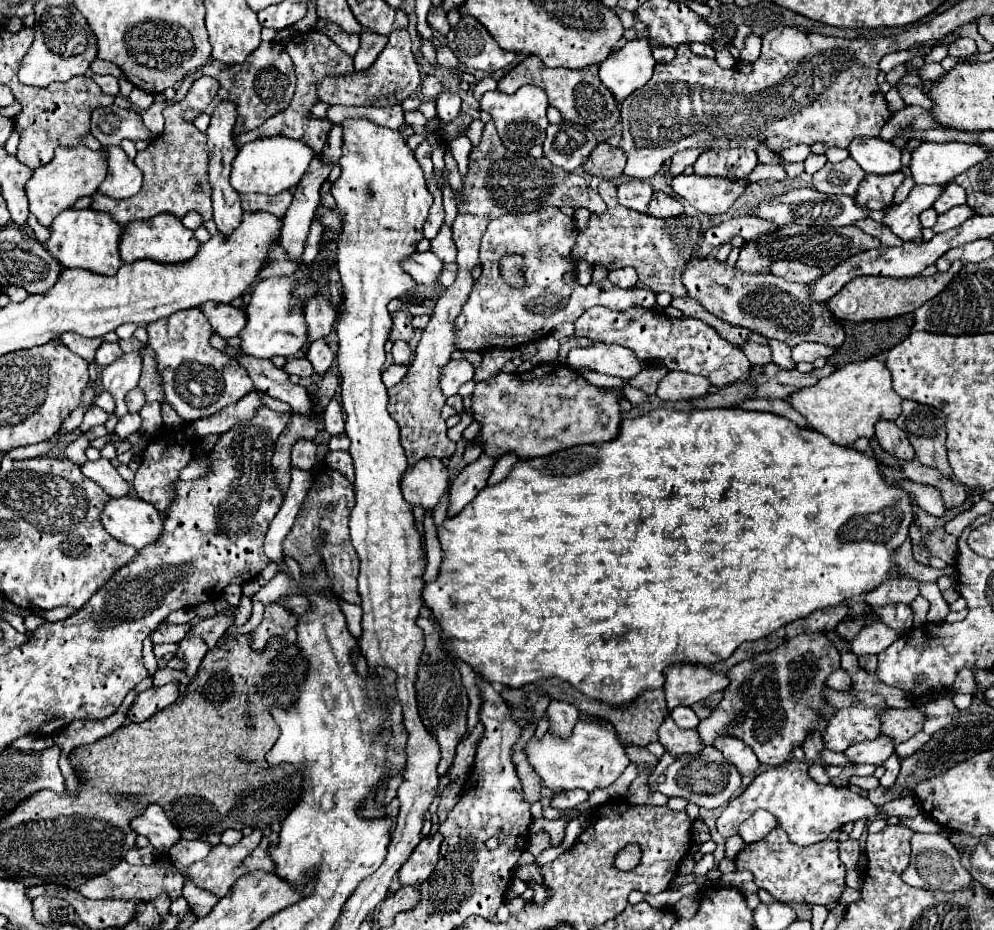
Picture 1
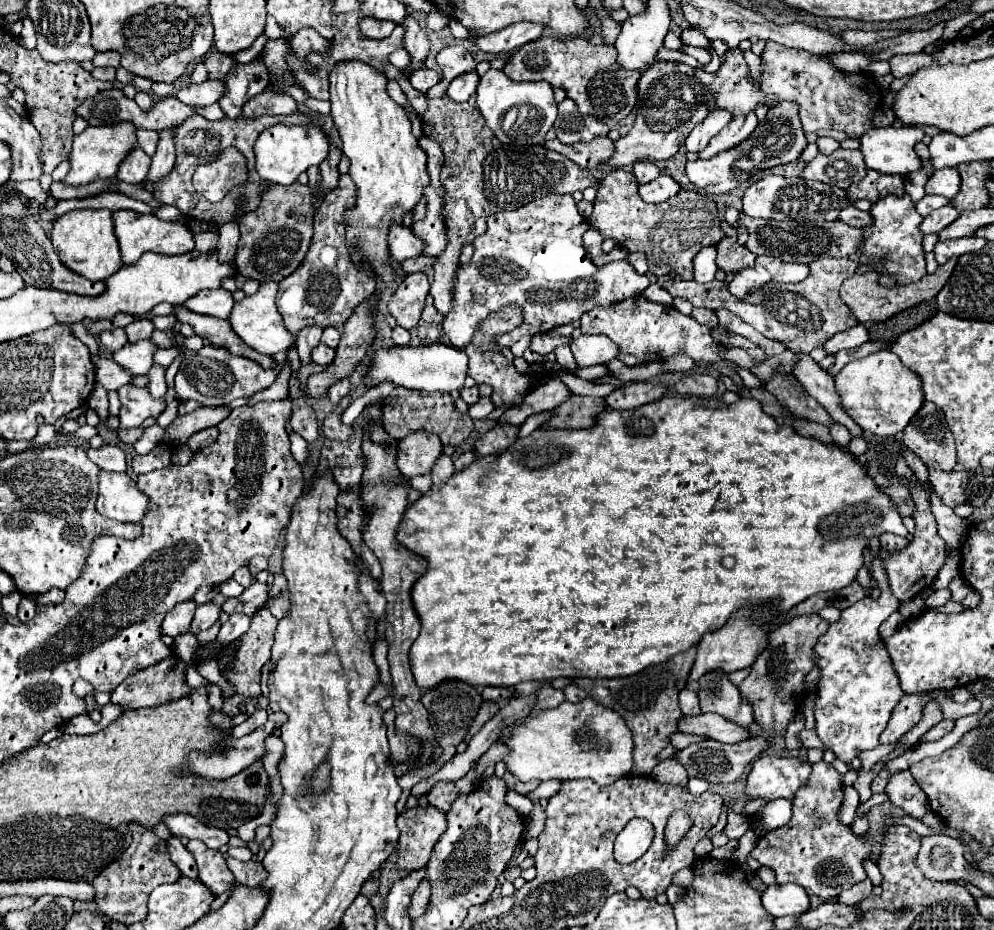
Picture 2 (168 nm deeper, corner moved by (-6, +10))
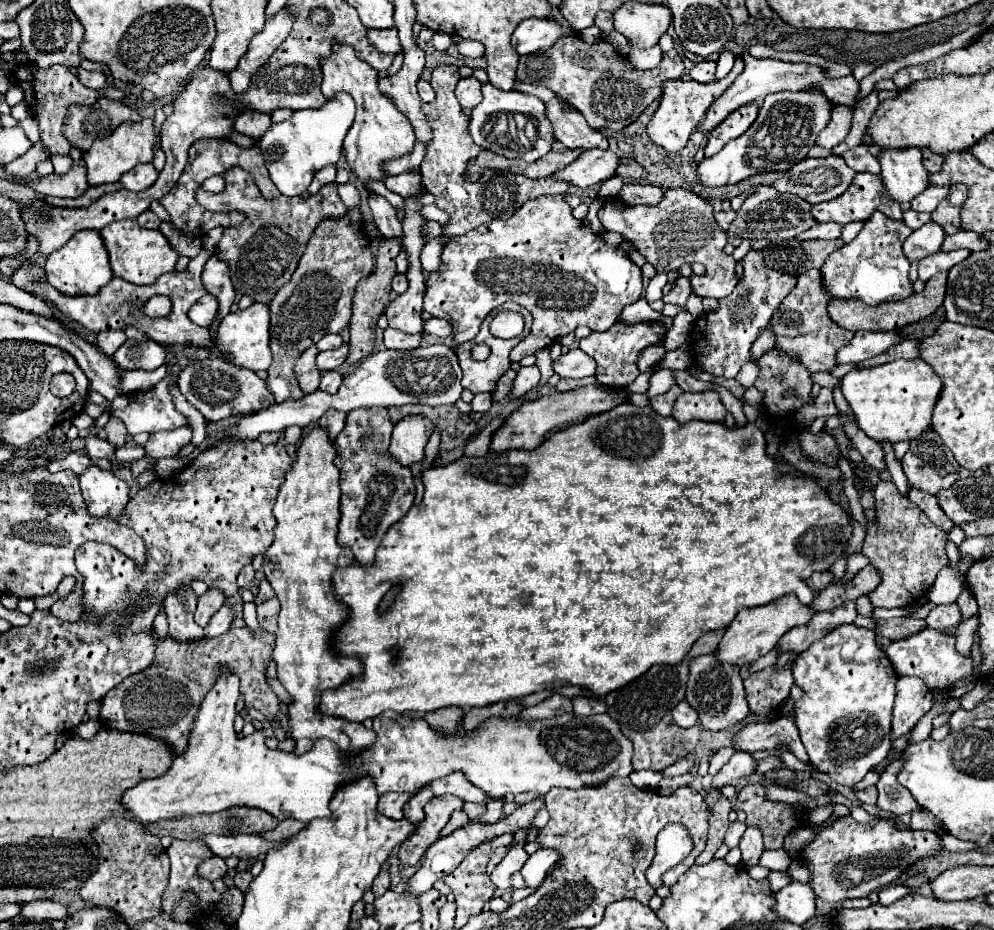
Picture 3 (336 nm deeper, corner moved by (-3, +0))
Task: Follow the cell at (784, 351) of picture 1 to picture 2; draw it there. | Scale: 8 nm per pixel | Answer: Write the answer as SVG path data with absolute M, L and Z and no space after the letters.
M795 355L795 357L797 361L793 367L793 373L799 379L799 383L803 383L807 393L813 395L827 409L833 421L845 425L853 437L861 437L863 431L851 421L851 417L839 405L839 397L833 387L833 377L827 375L809 355Z

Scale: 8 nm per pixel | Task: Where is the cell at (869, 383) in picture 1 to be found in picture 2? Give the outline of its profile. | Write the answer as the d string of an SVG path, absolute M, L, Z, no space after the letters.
M881 349L859 361L851 361L833 379L835 391L841 397L841 407L863 431L873 435L897 435L923 405L921 381L915 373L903 367L901 359L889 349Z

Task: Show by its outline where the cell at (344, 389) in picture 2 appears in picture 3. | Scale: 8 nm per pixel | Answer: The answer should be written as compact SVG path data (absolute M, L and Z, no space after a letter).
M322 371L322 383L320 383L322 391L334 395L338 391L340 383L342 383L342 375L338 371Z

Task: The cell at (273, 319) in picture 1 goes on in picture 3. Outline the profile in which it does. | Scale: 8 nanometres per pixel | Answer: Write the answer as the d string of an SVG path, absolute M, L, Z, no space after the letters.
M254 303L252 307L248 307L244 311L238 309L234 313L228 313L228 317L224 317L218 325L216 349L226 361L230 361L236 367L244 367L244 369L250 369L250 371L268 369L270 363L272 363L272 353L270 353L270 347L268 347L268 341L270 341L268 327L270 327L268 305Z

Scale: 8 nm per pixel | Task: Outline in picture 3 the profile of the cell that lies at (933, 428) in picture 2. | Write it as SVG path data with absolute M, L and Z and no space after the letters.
M928 431L910 443L910 451L902 459L902 469L910 487L936 495L956 483L960 465L938 433Z

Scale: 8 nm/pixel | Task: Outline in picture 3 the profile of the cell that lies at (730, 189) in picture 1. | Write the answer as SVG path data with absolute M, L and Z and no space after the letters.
M780 91L768 95L750 129L698 165L700 181L708 187L722 187L764 171L788 171L794 163L806 159L810 147L816 145L818 133L830 123L832 109L832 101L822 93Z

